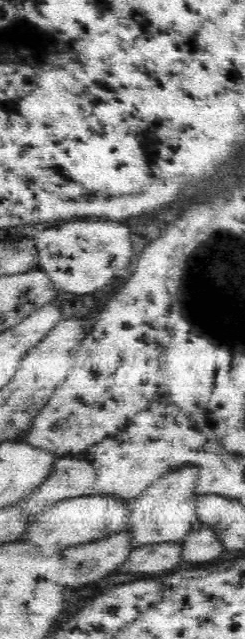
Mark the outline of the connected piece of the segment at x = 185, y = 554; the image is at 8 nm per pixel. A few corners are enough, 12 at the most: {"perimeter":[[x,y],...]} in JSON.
{"perimeter":[[197,524],[182,541],[181,559],[211,561],[223,544],[207,524]]}

